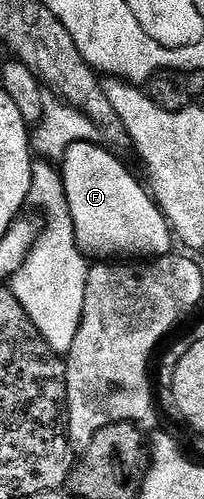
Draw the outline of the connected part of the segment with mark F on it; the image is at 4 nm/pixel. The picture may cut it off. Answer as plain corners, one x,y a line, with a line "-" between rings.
96,141
66,145
59,166
78,248
89,260
145,260
150,256
172,255
175,235
152,193
142,183
142,187
137,183
136,176
111,151
99,145

